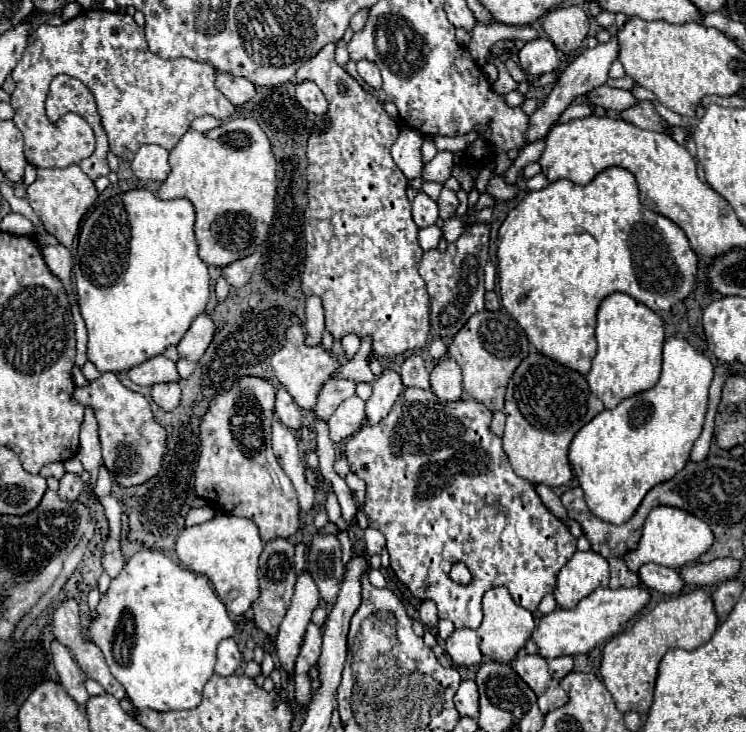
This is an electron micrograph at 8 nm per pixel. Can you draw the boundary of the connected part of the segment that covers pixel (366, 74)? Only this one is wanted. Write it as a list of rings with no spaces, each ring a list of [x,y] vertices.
[[[360,60],[360,62],[358,62],[358,72],[360,72],[360,76],[362,76],[374,90],[380,90],[382,78],[380,78],[380,70],[376,68],[376,64],[372,64],[370,60]]]

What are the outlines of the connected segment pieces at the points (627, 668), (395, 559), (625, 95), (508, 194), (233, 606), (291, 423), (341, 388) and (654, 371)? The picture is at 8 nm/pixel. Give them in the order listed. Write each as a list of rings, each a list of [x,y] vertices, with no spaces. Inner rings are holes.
[[[696,588],[692,592],[682,592],[658,602],[654,610],[644,614],[628,632],[610,638],[602,650],[600,674],[604,686],[616,702],[616,708],[620,712],[638,712],[640,716],[648,714],[652,706],[656,668],[666,650],[694,650],[712,638],[716,626],[718,618],[710,594],[706,594],[702,588]]]
[[[404,388],[404,392],[400,394],[400,398],[396,400],[396,404],[392,406],[390,414],[376,426],[364,426],[360,428],[352,438],[346,440],[346,460],[350,464],[350,470],[362,478],[366,482],[366,502],[364,502],[364,510],[366,510],[366,516],[368,516],[368,522],[370,522],[370,528],[378,528],[384,538],[386,538],[386,550],[390,554],[390,566],[394,570],[394,574],[398,576],[398,580],[412,592],[414,598],[418,600],[432,600],[436,602],[438,606],[438,614],[440,618],[446,618],[446,620],[452,620],[456,628],[472,628],[476,630],[480,626],[480,600],[482,600],[482,594],[494,586],[504,586],[510,590],[510,596],[516,600],[516,604],[520,604],[522,608],[530,610],[530,612],[536,612],[540,600],[554,592],[556,588],[556,576],[560,572],[560,568],[572,558],[572,554],[576,552],[576,538],[568,532],[566,524],[562,520],[558,520],[552,512],[548,512],[548,508],[544,508],[544,504],[540,502],[536,490],[534,490],[534,484],[530,484],[528,480],[520,478],[514,474],[512,466],[510,466],[510,460],[502,448],[502,440],[490,432],[490,420],[492,420],[492,412],[476,402],[476,400],[458,400],[458,402],[442,402],[438,400],[430,390],[420,390],[420,388]],[[498,502],[500,506],[504,506],[508,510],[508,506],[512,506],[512,512],[516,514],[516,538],[510,540],[510,544],[504,544],[500,534],[494,530],[494,516],[498,512]],[[456,562],[464,562],[468,566],[468,570],[472,572],[472,584],[468,586],[462,586],[462,584],[456,584],[448,578],[448,572],[452,568],[452,564]]]
[[[606,84],[588,92],[586,98],[588,98],[590,106],[602,106],[604,110],[616,110],[616,112],[638,104],[638,100],[632,96],[630,90],[616,90],[616,88],[610,88]]]
[[[496,176],[488,184],[488,194],[492,194],[496,200],[510,200],[518,194],[518,186],[506,184],[506,180],[502,176]]]
[[[228,514],[214,516],[208,522],[188,526],[176,542],[176,554],[180,562],[188,570],[208,576],[210,582],[214,584],[216,594],[222,598],[228,612],[234,616],[244,616],[244,612],[260,596],[258,558],[262,548],[264,542],[260,540],[256,524],[250,518],[228,516]]]
[[[280,388],[280,392],[276,394],[276,416],[284,426],[292,430],[302,428],[302,410],[294,404],[292,396],[284,388]]]
[[[328,380],[320,394],[318,394],[318,404],[314,408],[314,418],[328,422],[328,416],[348,398],[355,394],[356,384],[352,380]]]
[[[616,292],[602,300],[598,308],[598,354],[592,360],[592,370],[586,376],[588,386],[606,408],[616,408],[624,398],[638,392],[646,392],[660,378],[662,346],[664,346],[664,322],[642,302],[628,294]]]

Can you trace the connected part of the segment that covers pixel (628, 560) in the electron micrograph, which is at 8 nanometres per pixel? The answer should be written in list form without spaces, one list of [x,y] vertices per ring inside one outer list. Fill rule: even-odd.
[[[658,506],[648,514],[648,518],[644,522],[642,538],[640,538],[638,546],[632,552],[626,552],[622,556],[622,560],[628,566],[628,570],[634,574],[638,574],[638,568],[648,562],[678,570],[690,562],[696,562],[712,546],[712,540],[714,540],[714,534],[704,520],[700,520],[680,508]]]

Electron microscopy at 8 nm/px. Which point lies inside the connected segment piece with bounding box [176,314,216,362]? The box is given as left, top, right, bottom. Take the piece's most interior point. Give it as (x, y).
(194, 343)

